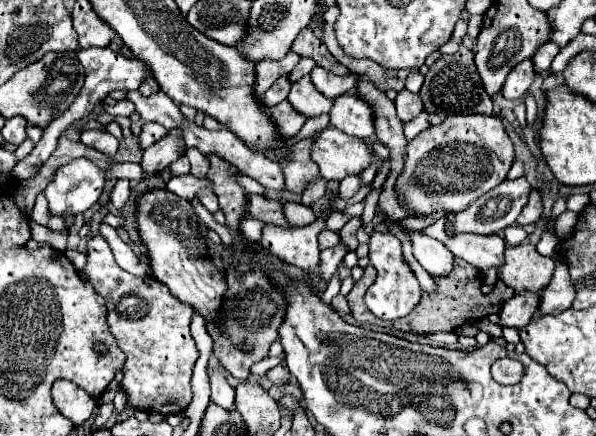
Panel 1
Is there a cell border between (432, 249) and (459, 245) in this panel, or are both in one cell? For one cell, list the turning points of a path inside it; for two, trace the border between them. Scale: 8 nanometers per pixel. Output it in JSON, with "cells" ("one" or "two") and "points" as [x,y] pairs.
{"cells":"two","points":[[420,231],[420,233],[426,236],[431,236],[443,242],[451,250],[452,255],[456,256],[456,259]]}

